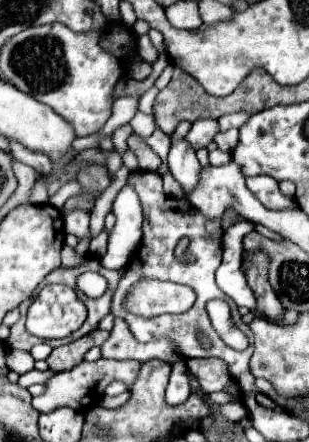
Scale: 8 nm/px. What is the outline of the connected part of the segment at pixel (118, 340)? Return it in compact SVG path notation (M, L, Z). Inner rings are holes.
M116 319L108 341L102 345L102 357L116 361L132 359L140 363L148 359L164 359L166 363L174 363L180 359L178 351L172 347L172 343L168 343L168 339L152 341L152 343L136 341L122 319Z

